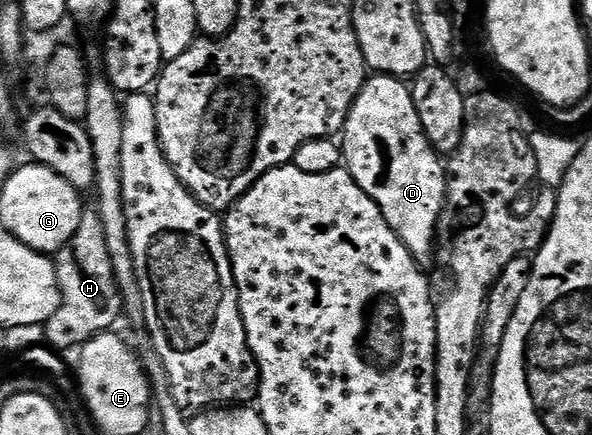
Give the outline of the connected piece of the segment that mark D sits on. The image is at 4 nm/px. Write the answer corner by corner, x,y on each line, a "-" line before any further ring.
373,74
366,79
351,106
343,129
343,164
355,178
357,185
374,200
391,230
409,248
417,263
428,265
429,255
437,248
437,226
441,223
441,211
445,209
447,168
442,157
431,146
431,142
415,110
413,89
400,76

